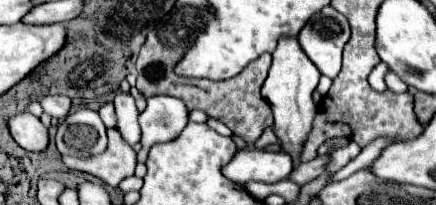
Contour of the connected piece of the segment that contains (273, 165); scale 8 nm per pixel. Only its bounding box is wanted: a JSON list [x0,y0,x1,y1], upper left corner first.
[221,148,291,182]

